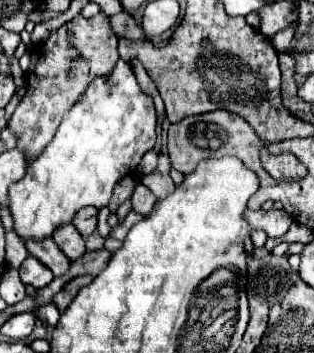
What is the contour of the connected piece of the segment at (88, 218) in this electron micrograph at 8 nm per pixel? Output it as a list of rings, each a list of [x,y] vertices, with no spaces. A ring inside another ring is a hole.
[[[82,207],[76,213],[76,217],[74,217],[72,223],[76,225],[76,229],[80,231],[80,235],[84,239],[96,231],[96,215],[98,215],[98,209],[94,209],[94,207]]]

